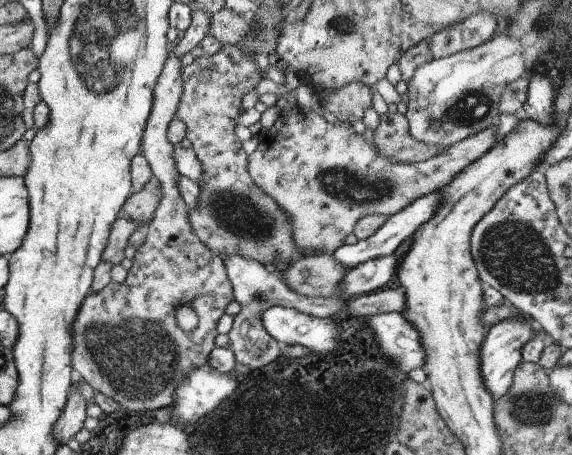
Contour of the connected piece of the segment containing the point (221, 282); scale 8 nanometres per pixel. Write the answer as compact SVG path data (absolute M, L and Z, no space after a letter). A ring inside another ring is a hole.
M169 51L162 71L157 77L152 92L151 110L140 140L140 151L150 173L160 186L160 201L147 224L147 237L135 251L126 279L117 284L110 282L99 292L89 293L72 324L71 368L74 375L85 382L94 392L115 401L119 408L139 414L169 406L172 394L181 379L192 370L202 367L214 349L216 325L220 317L234 308L232 288L227 280L221 257L212 253L193 234L188 221L188 211L176 187L174 147L167 140L169 123L174 119L182 95L182 67L180 60ZM179 305L189 307L195 313L197 326L193 331L181 331L175 323L175 311Z

